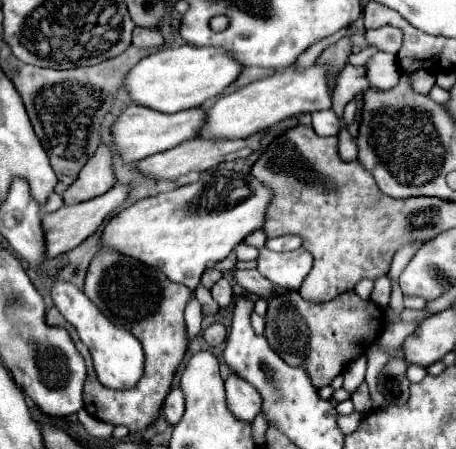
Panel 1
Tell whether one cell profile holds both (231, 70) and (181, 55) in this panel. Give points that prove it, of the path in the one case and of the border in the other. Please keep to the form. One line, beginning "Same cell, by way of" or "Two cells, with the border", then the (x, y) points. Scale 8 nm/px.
Same cell, by way of (221, 73), (188, 68)

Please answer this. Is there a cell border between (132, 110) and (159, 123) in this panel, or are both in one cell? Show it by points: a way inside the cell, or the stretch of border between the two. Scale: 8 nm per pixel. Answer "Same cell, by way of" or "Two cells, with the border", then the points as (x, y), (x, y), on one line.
Same cell, by way of (147, 116)

